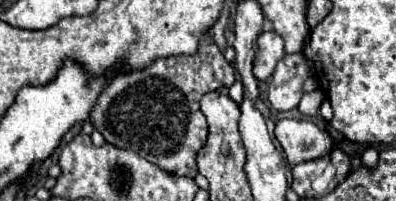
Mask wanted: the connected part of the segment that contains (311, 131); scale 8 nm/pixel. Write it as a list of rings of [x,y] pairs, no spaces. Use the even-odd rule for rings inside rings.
[[[279,119],[275,125],[275,137],[285,151],[289,165],[323,157],[333,149],[331,135],[307,119]]]

